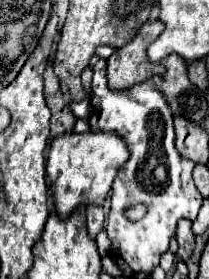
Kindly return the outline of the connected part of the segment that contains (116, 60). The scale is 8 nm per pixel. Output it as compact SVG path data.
M147 21L143 29L107 59L107 83L111 91L125 91L137 83L145 83L155 75L163 75L165 67L147 61L147 47L163 31L161 21Z

